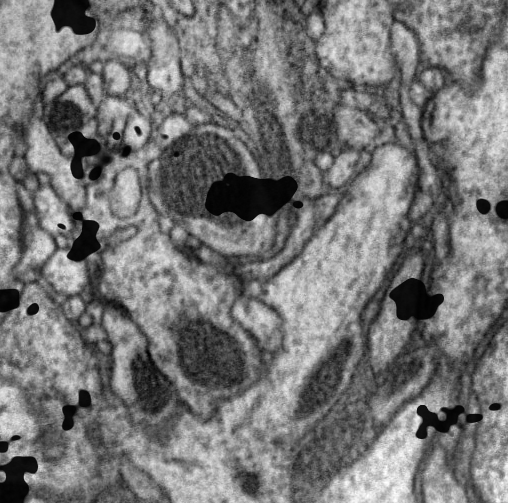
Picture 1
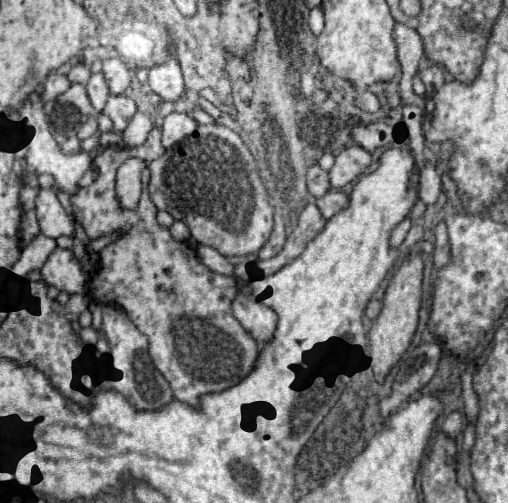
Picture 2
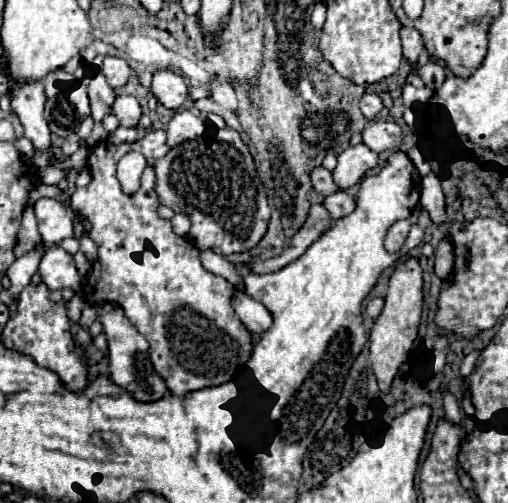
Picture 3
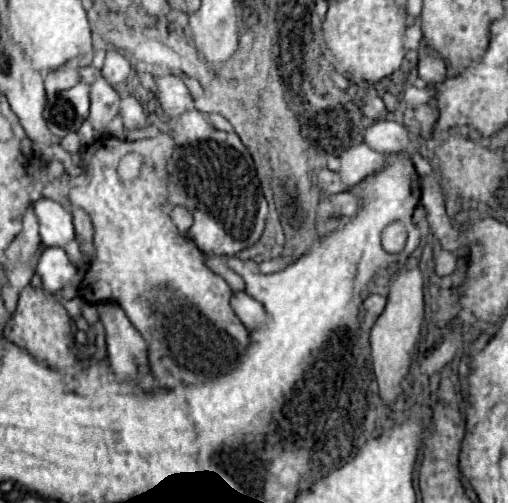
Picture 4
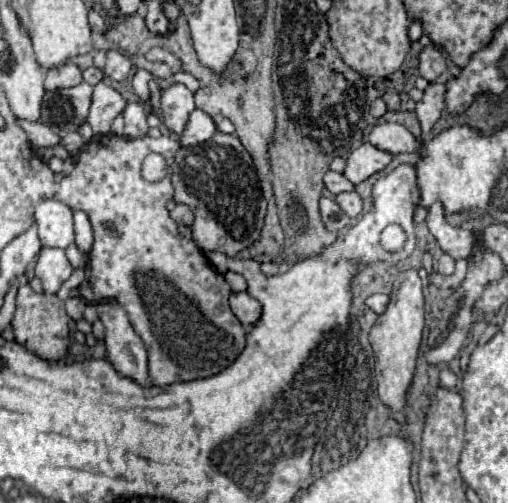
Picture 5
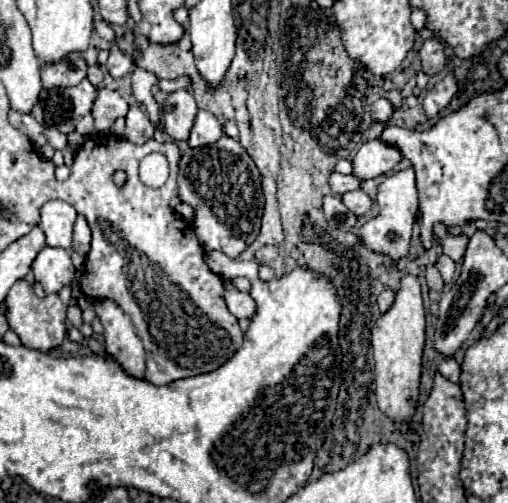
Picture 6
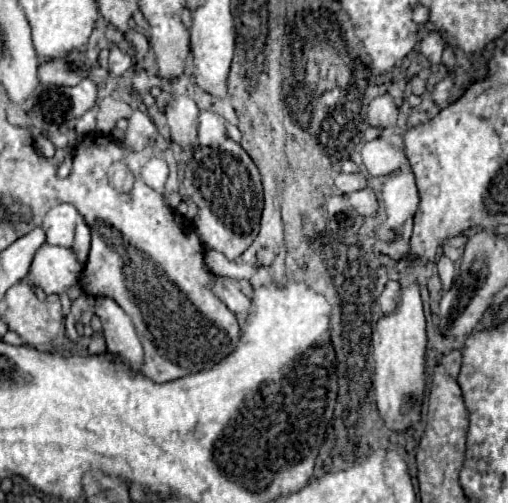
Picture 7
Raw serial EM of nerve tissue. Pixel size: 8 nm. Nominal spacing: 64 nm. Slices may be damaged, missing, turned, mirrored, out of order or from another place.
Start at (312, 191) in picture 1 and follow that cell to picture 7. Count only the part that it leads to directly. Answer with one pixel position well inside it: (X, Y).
(349, 184)

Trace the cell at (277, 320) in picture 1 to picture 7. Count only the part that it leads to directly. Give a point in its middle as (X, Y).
(228, 290)

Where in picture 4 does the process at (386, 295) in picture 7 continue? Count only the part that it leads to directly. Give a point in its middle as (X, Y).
(375, 303)

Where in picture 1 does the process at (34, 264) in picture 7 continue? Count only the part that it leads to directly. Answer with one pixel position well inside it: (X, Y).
(67, 270)

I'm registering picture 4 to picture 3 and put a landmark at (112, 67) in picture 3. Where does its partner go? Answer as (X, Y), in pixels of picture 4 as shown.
(112, 67)

